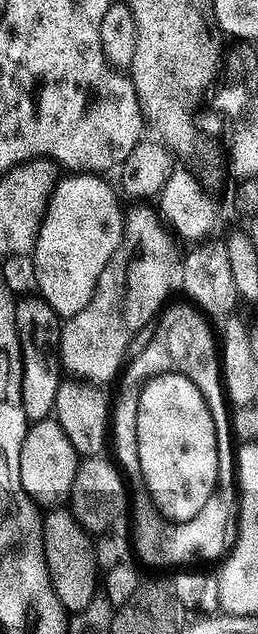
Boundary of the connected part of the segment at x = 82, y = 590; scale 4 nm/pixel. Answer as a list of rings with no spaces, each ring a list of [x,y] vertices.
[[[65,507],[50,508],[44,514],[41,530],[45,566],[53,584],[53,594],[57,596],[62,609],[73,615],[81,613],[99,593],[99,570],[93,554],[94,542],[85,528],[74,519],[72,512]]]

